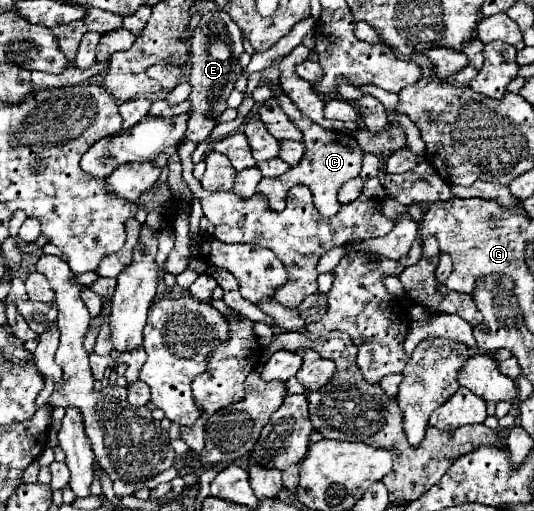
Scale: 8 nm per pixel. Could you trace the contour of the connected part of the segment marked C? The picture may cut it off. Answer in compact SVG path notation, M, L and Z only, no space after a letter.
M274 86L274 90L278 92L278 102L280 102L282 110L302 130L302 134L304 134L302 142L306 146L306 154L304 154L304 158L302 158L302 162L298 166L288 168L288 172L284 172L282 176L278 176L278 178L262 178L256 190L262 192L268 198L268 204L270 204L272 210L282 210L284 208L286 192L292 186L296 186L296 184L304 184L304 186L308 186L312 190L314 204L316 204L318 212L322 216L330 218L342 206L338 202L338 190L340 190L340 186L360 174L362 148L356 144L356 140L348 140L348 138L352 138L350 134L346 134L346 132L334 132L334 130L324 130L318 124L314 124L312 120L308 120L306 116L302 116L300 110L288 100L288 96L282 92L280 86Z

